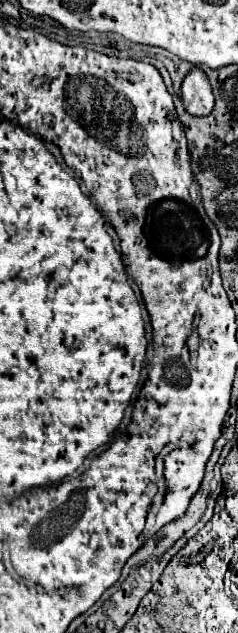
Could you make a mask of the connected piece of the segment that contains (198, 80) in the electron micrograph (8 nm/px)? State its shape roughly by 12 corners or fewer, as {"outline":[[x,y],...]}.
{"outline":[[192,68],[180,88],[186,112],[208,116],[214,94],[208,76]]}

